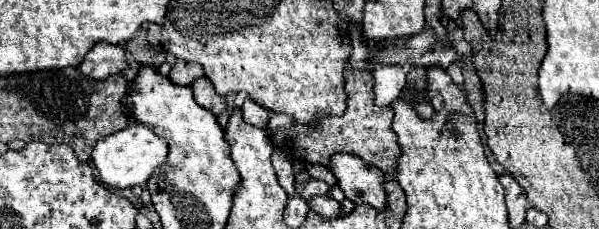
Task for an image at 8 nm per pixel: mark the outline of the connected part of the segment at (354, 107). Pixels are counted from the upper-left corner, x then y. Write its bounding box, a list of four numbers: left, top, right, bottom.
[266,69,402,177]

